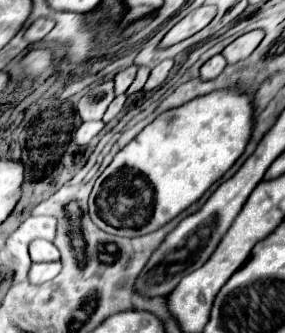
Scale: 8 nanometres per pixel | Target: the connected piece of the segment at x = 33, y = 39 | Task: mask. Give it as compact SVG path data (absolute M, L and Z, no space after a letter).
M38 19L38 21L34 21L34 23L28 27L24 39L26 39L28 43L38 43L40 39L44 39L44 37L50 33L52 27L54 27L54 21L52 21L52 19Z

